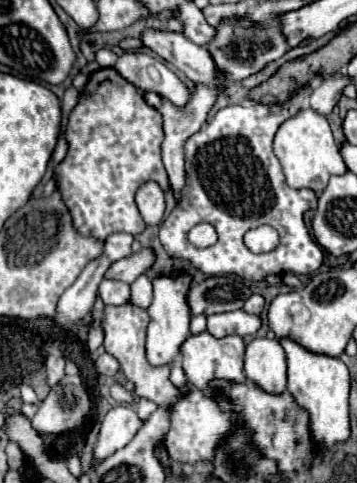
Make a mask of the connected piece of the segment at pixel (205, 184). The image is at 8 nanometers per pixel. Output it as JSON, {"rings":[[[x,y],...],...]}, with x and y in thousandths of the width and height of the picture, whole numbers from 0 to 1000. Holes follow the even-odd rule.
{"rings":[[[874,176],[835,180],[807,209],[768,217],[639,217],[521,292],[527,379],[510,395],[504,424],[448,470],[448,499],[476,528],[538,540],[538,549],[577,569],[655,565],[706,582],[796,565],[857,569],[902,549],[908,524],[891,503],[880,503],[852,462],[852,441],[885,429],[880,400],[868,391],[818,391],[801,383],[784,333],[762,308],[762,288],[784,259],[840,234],[846,209],[868,201],[874,188]],[[560,458],[599,466],[611,482],[605,507],[555,516],[527,499],[527,478]],[[728,466],[756,466],[784,482],[784,503],[768,520],[706,524],[683,507],[683,482]]]}

